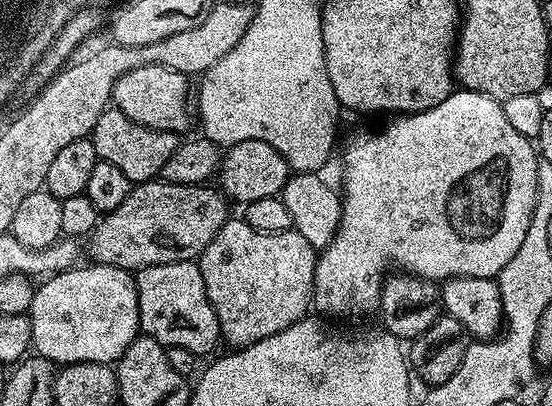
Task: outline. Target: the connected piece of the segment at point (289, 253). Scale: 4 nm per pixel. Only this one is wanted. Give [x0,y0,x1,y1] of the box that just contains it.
[196,219,316,350]

